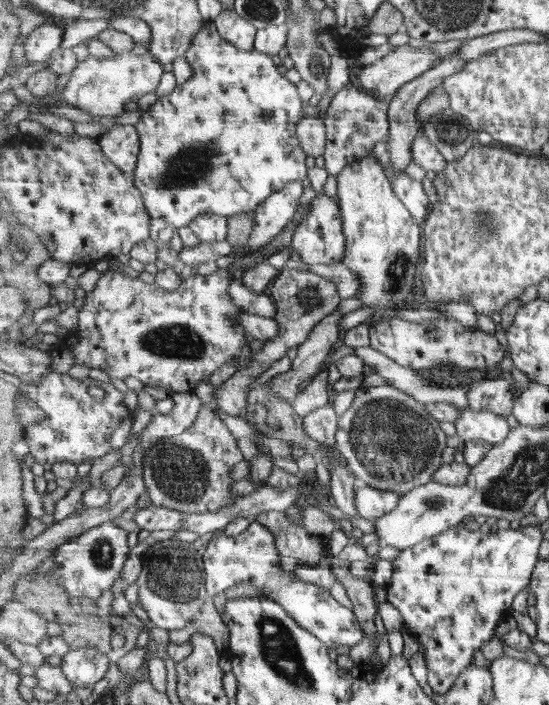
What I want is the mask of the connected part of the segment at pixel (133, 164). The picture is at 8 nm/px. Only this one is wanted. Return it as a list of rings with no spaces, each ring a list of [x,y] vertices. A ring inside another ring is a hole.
[[[135,124],[115,126],[98,138],[102,152],[123,173],[134,178],[140,156],[141,140]]]

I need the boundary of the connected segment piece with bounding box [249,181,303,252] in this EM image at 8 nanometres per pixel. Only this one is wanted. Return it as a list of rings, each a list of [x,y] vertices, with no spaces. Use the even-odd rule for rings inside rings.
[[[301,181],[291,182],[256,208],[256,223],[249,243],[252,252],[261,250],[285,230],[285,226],[293,220],[297,212],[301,196],[303,196]]]

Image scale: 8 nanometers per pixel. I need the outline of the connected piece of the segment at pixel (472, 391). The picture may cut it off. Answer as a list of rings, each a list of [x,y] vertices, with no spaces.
[[[483,379],[475,381],[467,391],[470,408],[481,411],[491,411],[501,416],[511,416],[515,408],[515,400],[522,390],[514,391],[513,384],[504,379]]]

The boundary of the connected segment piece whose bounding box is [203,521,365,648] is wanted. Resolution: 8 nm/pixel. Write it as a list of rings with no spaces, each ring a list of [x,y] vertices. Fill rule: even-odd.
[[[259,521],[251,524],[239,536],[217,535],[208,541],[203,554],[205,560],[206,592],[211,598],[240,583],[261,587],[261,597],[275,600],[302,627],[317,636],[327,647],[357,646],[365,632],[361,630],[353,610],[341,606],[329,592],[317,584],[295,581],[293,572],[279,570],[281,556],[277,550],[277,538]]]

